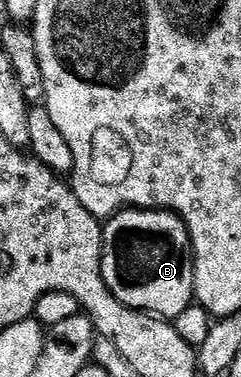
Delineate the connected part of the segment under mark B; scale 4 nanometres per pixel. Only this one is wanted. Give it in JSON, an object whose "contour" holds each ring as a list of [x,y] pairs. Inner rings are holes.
{"contour":[[[125,208],[107,217],[103,230],[102,278],[118,302],[169,322],[193,307],[192,243],[180,216],[163,208]]]}

